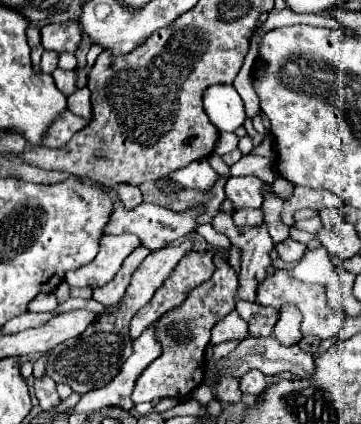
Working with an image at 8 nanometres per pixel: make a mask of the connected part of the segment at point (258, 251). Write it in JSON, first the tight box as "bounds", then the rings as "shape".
{"bounds":[212,212,274,302],"shape":[[[220,212],[214,220],[212,226],[226,234],[240,250],[241,275],[246,276],[247,285],[238,285],[235,295],[235,302],[238,300],[247,300],[254,302],[256,300],[256,284],[266,278],[266,270],[272,264],[270,252],[274,248],[274,242],[270,240],[268,228],[264,224],[256,228],[236,228],[228,212]]]}

